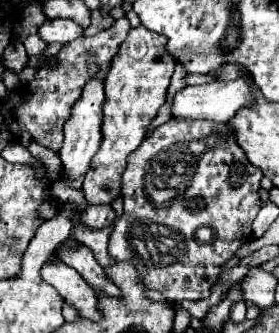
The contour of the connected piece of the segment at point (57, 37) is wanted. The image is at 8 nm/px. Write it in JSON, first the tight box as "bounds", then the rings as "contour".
{"bounds":[39,19,83,43],"contour":[[[49,19],[39,27],[39,37],[45,43],[69,43],[83,35],[81,25],[69,19]]]}

